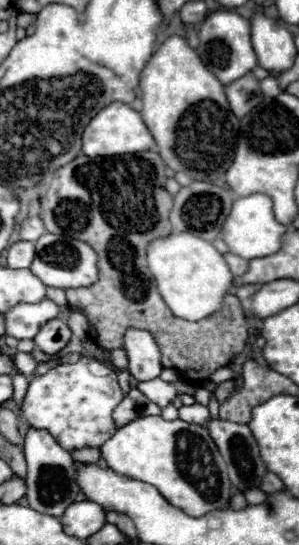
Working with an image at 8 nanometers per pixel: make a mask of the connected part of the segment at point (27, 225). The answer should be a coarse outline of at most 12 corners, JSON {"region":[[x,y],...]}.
{"region":[[24,219],[20,239],[36,243],[46,233],[42,219]]}

